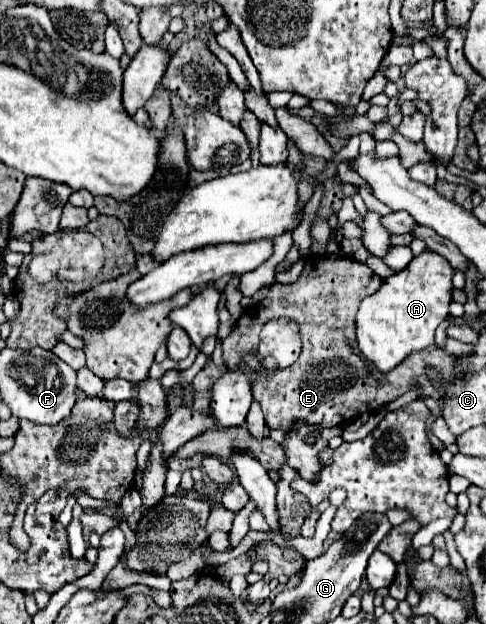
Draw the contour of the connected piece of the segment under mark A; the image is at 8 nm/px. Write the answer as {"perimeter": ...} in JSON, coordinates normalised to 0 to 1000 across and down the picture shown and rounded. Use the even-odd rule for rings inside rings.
{"perimeter":[[[874,402],[854,412],[829,434],[792,447],[784,463],[751,476],[735,498],[735,550],[747,572],[796,598],[817,588],[842,566],[879,559],[895,546],[895,527],[924,505],[932,466],[932,428],[916,412]]]}

